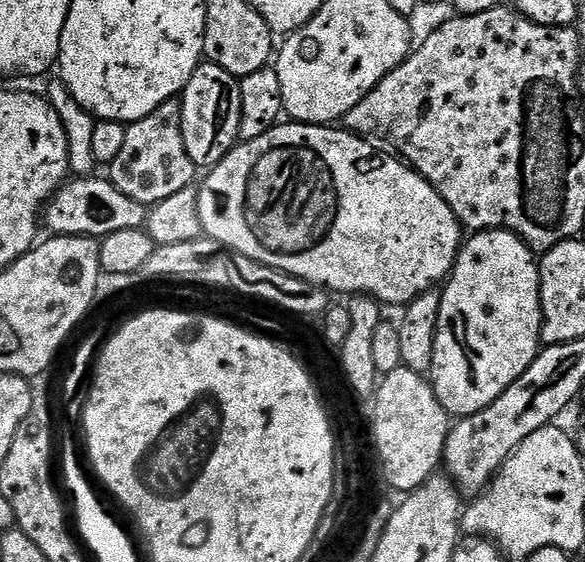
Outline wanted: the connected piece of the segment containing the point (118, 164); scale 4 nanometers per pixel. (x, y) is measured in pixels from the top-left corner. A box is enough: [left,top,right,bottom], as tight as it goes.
[109,99,197,206]

